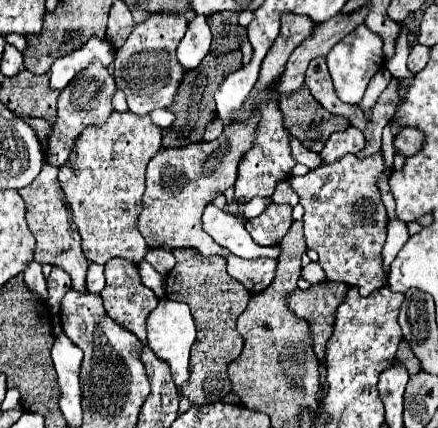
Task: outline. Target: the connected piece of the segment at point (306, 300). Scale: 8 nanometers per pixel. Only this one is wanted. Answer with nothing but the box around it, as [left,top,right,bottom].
[287,281,347,399]

